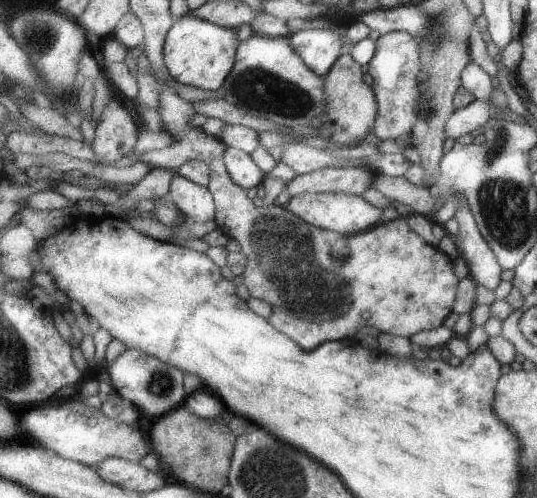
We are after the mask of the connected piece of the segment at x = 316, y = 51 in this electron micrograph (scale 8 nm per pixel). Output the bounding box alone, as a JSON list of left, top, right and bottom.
[290,27,348,78]

